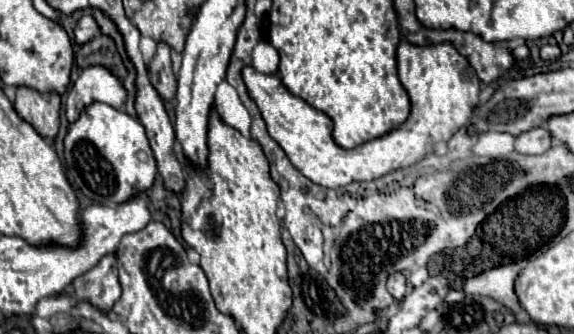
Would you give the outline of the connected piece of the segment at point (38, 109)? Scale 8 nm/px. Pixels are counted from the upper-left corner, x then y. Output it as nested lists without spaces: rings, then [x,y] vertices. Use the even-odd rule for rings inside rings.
[[[16,89],[16,113],[30,123],[36,133],[54,143],[60,129],[60,97],[52,93],[38,93],[34,89]]]

